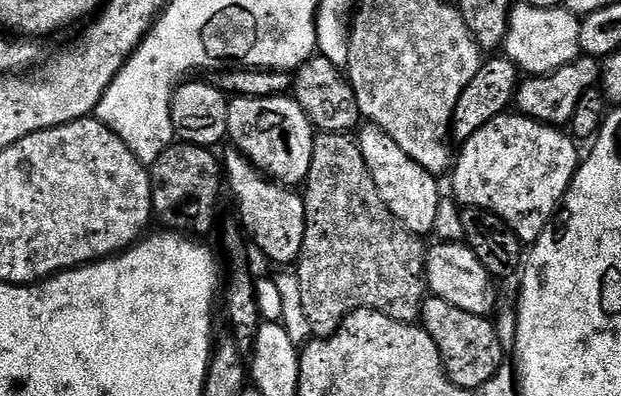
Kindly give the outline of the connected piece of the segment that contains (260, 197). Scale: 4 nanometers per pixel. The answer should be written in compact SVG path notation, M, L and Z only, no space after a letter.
M230 149L226 159L224 155L224 179L228 184L228 191L234 194L234 203L238 206L238 215L242 218L241 226L245 234L271 259L274 263L297 264L302 258L306 233L306 201L297 190L285 185L279 185L273 179L262 174L241 151Z

